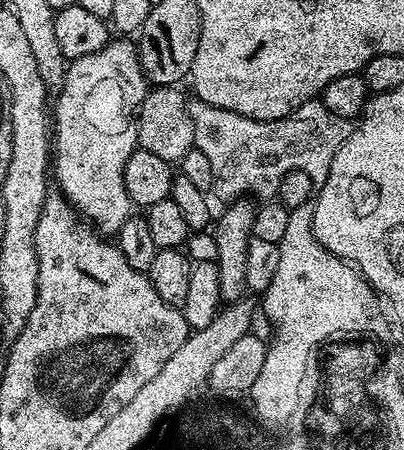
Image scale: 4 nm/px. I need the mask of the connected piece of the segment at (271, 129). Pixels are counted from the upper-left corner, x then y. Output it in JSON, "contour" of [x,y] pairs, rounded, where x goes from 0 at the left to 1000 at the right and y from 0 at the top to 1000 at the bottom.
{"contour":[[[473,220],[465,229],[470,262],[480,276],[480,324],[500,336],[517,353],[522,387],[530,391],[525,407],[532,433],[545,433],[554,449],[572,449],[611,438],[621,431],[636,447],[651,449],[681,438],[696,396],[718,378],[748,376],[762,380],[762,267],[752,267],[752,249],[743,242],[708,264],[634,267],[579,253],[574,247],[550,244],[502,229],[490,220]]]}

